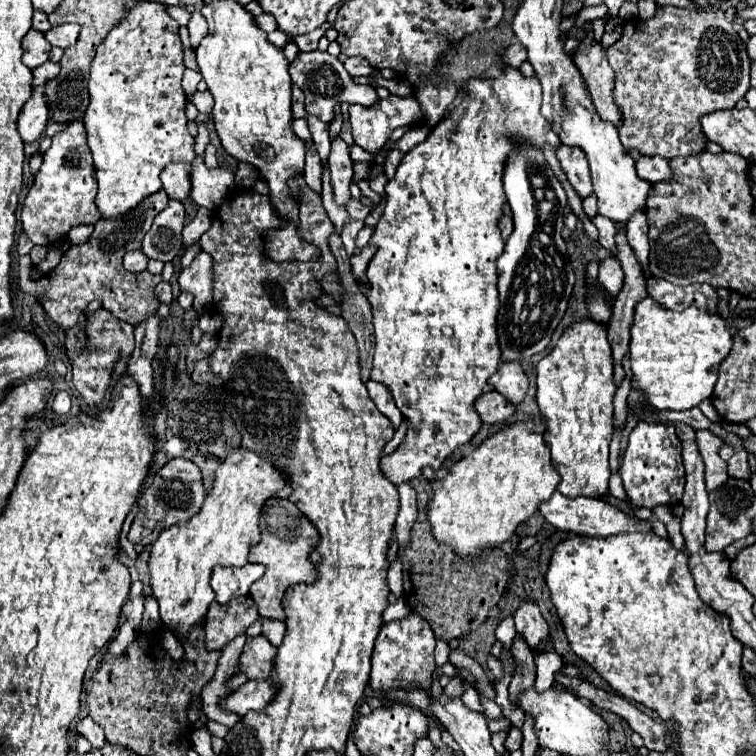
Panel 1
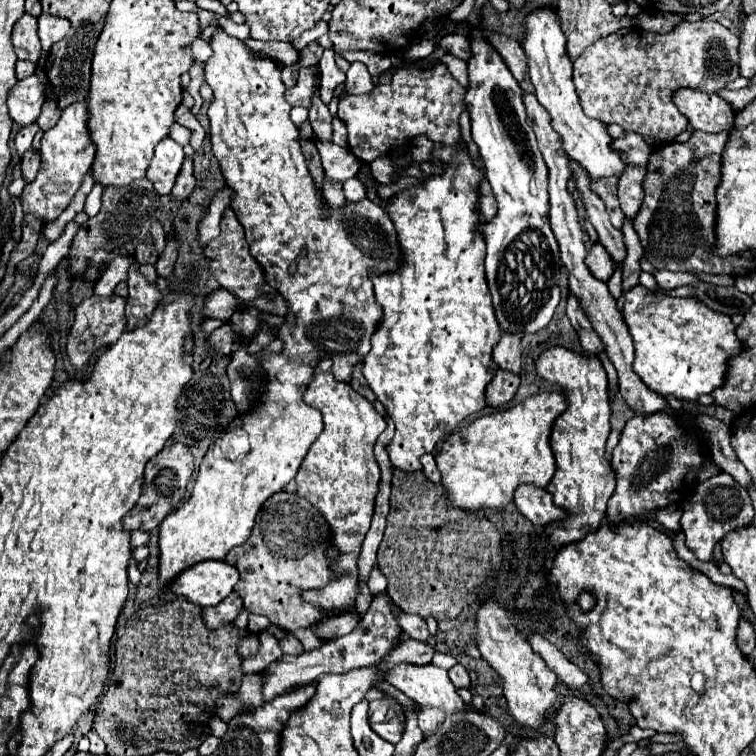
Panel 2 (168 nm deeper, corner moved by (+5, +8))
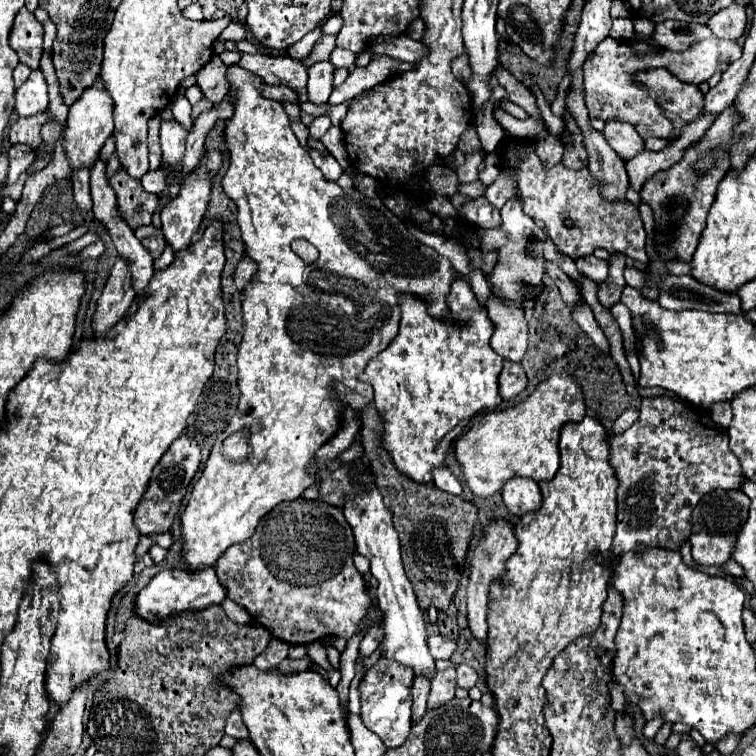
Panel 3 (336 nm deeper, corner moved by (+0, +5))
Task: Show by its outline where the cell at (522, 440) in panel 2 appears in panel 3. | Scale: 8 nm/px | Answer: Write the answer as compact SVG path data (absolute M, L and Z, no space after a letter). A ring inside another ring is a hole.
M566 374L552 376L538 384L538 388L518 406L498 412L488 412L482 420L478 420L464 436L460 436L454 444L454 458L462 466L464 482L478 498L492 498L500 492L500 488L508 482L508 478L524 476L532 480L552 480L552 476L558 472L558 436L566 422L580 422L586 414L584 398L580 386Z

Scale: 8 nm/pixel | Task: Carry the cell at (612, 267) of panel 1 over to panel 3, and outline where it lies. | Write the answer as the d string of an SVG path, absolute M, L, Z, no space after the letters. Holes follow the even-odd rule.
M594 256L578 258L578 260L576 260L576 266L578 266L578 270L580 270L584 276L592 278L592 280L598 282L598 284L602 284L602 282L606 280L606 276L608 276L608 262L606 262L606 260L598 260L598 258L594 258Z

